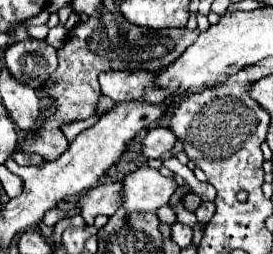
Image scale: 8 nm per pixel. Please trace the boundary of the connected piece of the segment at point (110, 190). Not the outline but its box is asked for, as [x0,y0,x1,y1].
[74,182,120,224]

